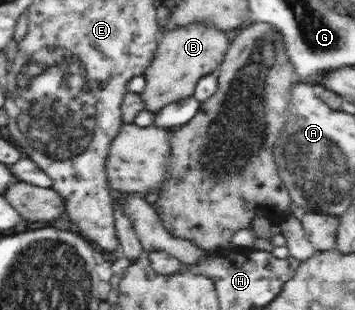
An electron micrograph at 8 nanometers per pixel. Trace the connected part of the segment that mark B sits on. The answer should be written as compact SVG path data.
M188 24L182 27L171 27L160 36L156 55L144 71L144 90L141 99L145 109L158 113L165 105L172 105L193 95L196 84L214 72L218 72L221 62L228 51L231 38L228 32L212 24Z

